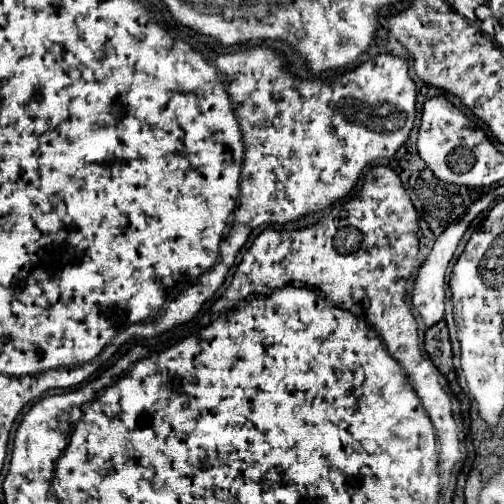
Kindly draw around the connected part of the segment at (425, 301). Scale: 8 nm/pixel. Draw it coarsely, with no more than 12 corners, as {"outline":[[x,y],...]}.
{"outline":[[480,196],[450,222],[418,270],[412,304],[430,328],[444,316],[448,264],[470,223],[502,196]]}

